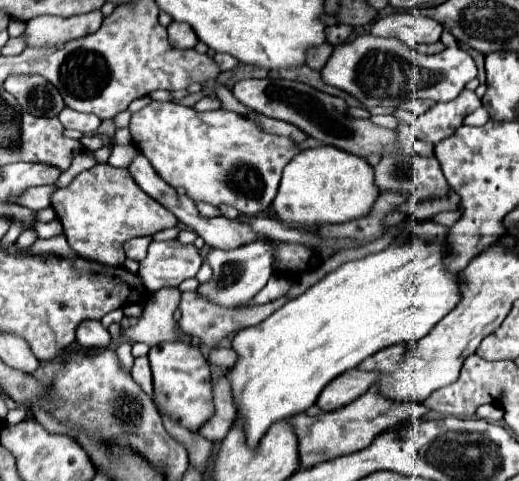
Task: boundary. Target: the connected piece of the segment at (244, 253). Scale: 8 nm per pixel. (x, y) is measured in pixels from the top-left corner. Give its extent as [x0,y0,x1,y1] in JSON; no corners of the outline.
[198,239,276,307]

